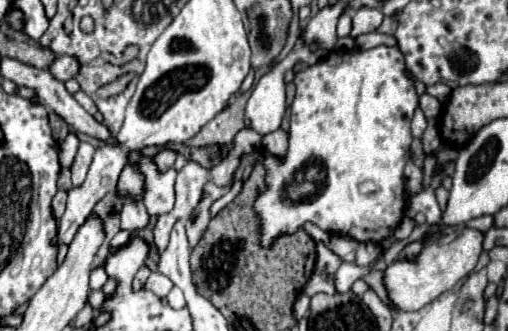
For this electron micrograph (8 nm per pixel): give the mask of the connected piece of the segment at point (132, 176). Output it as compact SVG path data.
M126 164L118 184L116 184L116 194L126 198L134 198L134 200L142 200L142 192L144 192L144 174L138 170L138 164Z

